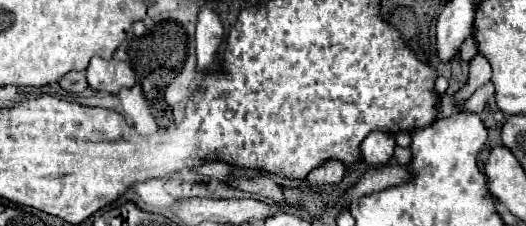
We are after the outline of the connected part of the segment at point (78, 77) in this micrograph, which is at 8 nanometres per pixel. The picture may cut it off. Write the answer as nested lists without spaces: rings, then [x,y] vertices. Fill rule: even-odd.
[[[86,71],[66,73],[66,77],[62,77],[62,81],[60,81],[60,87],[64,91],[70,91],[70,93],[82,93],[82,91],[86,91],[86,87],[88,87]]]

